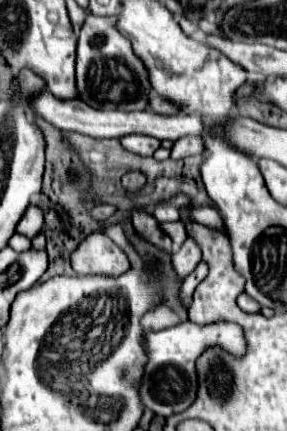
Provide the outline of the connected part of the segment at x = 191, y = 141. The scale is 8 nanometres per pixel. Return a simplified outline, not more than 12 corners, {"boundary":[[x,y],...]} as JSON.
{"boundary":[[196,135],[174,141],[172,157],[202,155],[204,141]]}

